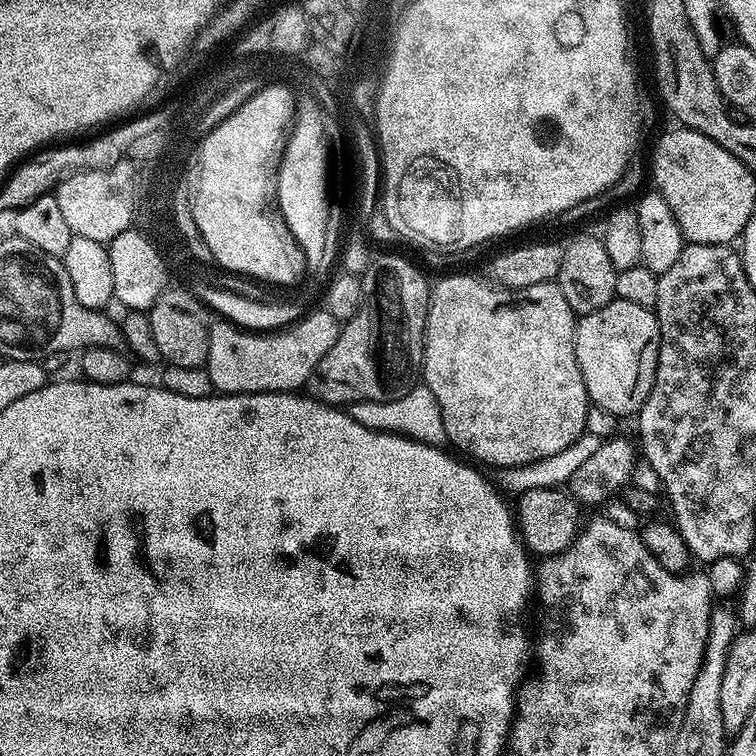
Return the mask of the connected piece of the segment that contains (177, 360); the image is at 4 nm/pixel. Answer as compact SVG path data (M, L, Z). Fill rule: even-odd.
M168 286L146 312L160 360L165 365L203 368L210 354L210 312L200 297L187 287Z

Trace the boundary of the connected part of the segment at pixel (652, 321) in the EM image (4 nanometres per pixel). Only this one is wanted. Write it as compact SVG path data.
M617 298L598 310L583 313L576 321L576 357L589 401L597 408L610 410L618 418L635 417L654 386L660 357L660 327L655 311Z

